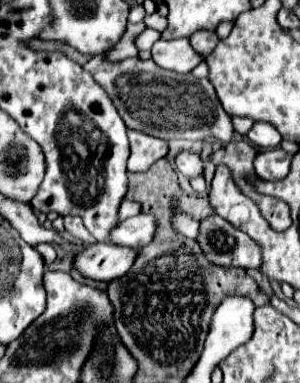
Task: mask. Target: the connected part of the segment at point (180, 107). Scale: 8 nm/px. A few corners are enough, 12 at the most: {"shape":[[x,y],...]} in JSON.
{"shape":[[139,56],[83,68],[129,130],[227,144],[207,78]]}

